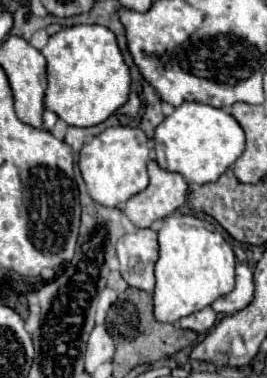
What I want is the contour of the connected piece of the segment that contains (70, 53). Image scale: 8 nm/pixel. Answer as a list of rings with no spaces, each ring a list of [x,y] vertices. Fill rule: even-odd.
[[[78,24],[72,28],[62,28],[54,36],[48,38],[48,44],[42,48],[42,56],[48,62],[48,88],[44,106],[46,110],[58,114],[66,124],[70,126],[96,126],[104,122],[110,114],[114,114],[120,106],[126,104],[128,92],[130,92],[130,72],[124,64],[124,58],[120,54],[120,48],[116,44],[114,34],[98,24]]]

